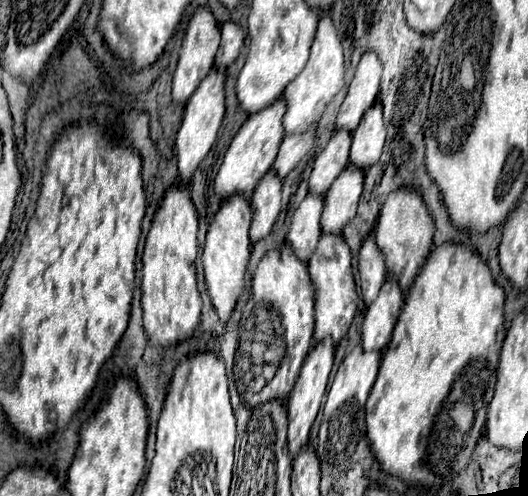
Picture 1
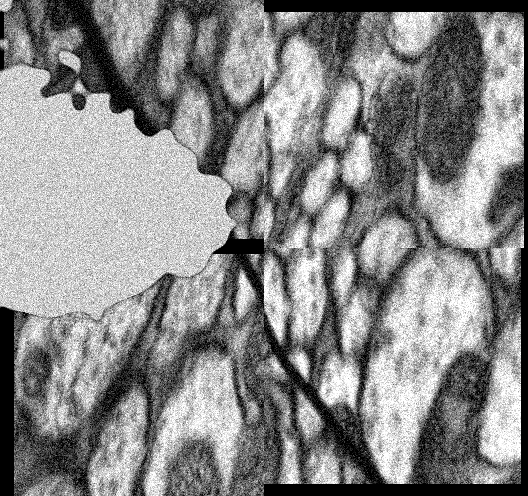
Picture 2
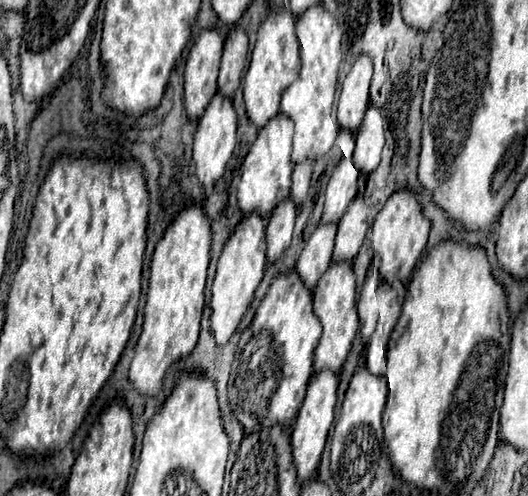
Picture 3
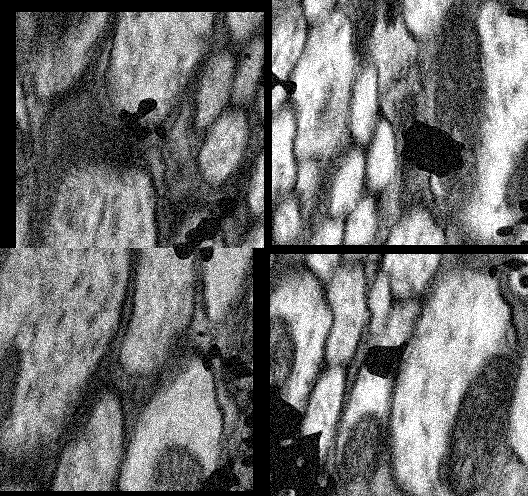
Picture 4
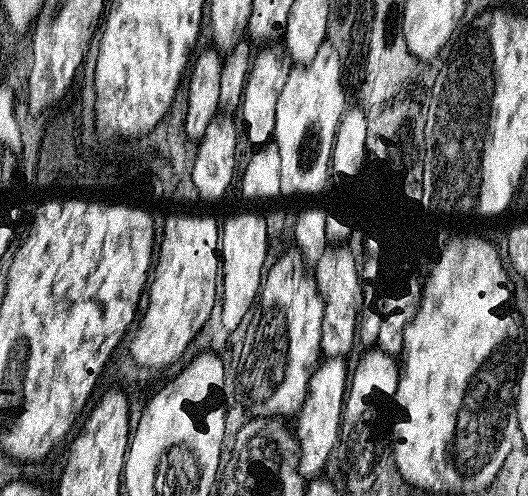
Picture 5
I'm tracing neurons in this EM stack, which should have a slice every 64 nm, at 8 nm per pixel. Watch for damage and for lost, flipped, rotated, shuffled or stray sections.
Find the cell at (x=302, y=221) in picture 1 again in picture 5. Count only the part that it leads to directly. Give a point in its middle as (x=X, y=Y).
(x=310, y=237)

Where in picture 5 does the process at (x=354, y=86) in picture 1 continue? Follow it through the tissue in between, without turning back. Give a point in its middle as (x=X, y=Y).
(x=349, y=147)

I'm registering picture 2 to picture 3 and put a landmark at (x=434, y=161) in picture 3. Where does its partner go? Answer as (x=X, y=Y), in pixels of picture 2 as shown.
(x=432, y=190)

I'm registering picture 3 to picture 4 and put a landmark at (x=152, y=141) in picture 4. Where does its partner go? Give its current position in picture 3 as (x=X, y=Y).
(x=145, y=141)

